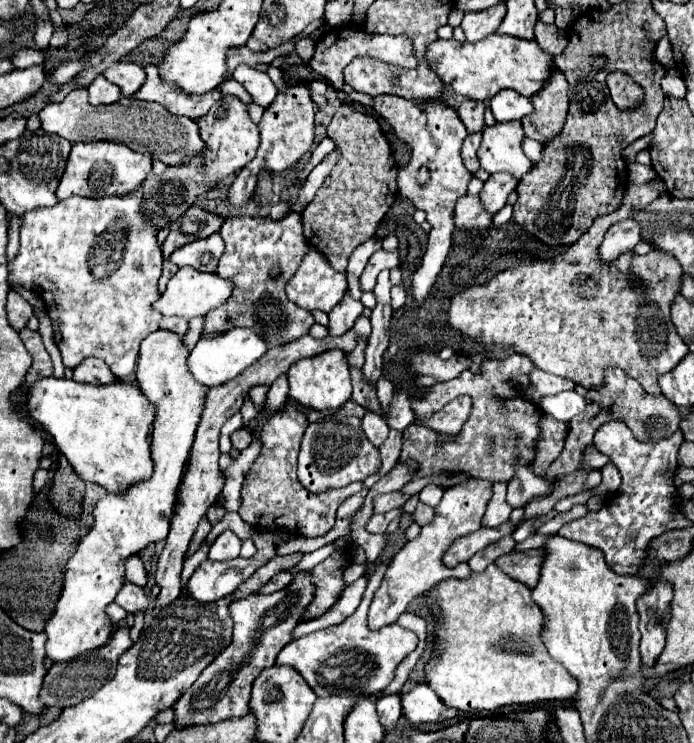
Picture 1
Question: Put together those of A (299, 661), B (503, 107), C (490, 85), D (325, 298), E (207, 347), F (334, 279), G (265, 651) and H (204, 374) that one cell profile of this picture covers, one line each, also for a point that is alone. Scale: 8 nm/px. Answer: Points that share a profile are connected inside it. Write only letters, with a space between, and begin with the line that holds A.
A
B
C
D F
E H
G

